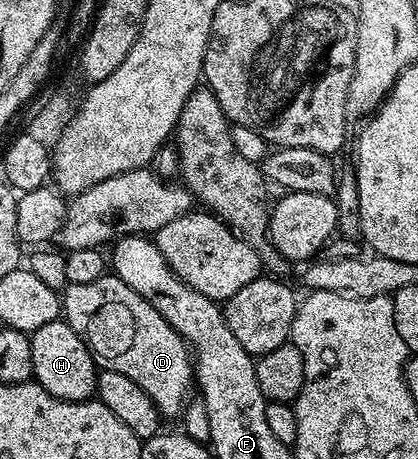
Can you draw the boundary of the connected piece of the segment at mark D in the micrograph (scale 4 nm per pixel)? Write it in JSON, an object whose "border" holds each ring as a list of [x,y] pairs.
{"border":[[[106,272],[99,280],[91,280],[91,284],[69,284],[63,291],[63,318],[69,323],[69,326],[78,336],[85,341],[89,351],[93,354],[93,360],[101,370],[110,370],[111,372],[123,372],[130,380],[135,380],[147,396],[157,406],[158,412],[166,419],[173,418],[182,413],[186,402],[191,397],[191,391],[195,386],[195,362],[191,357],[191,351],[185,342],[163,320],[155,308],[139,292],[135,292],[123,280],[112,272]]]}

